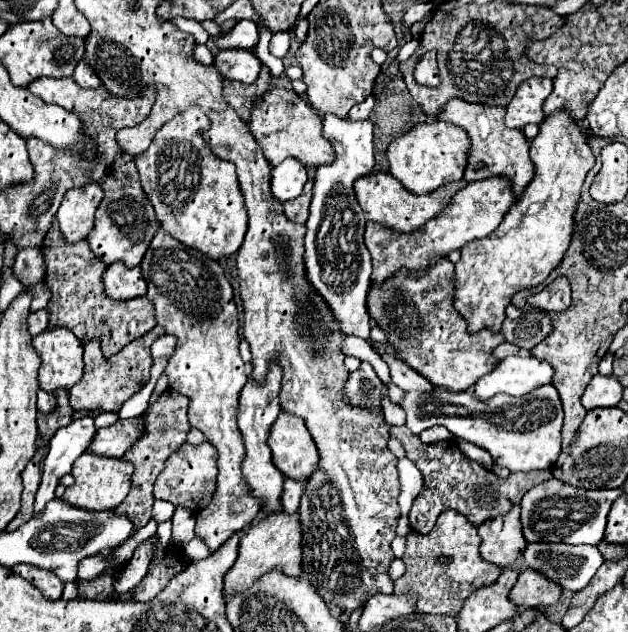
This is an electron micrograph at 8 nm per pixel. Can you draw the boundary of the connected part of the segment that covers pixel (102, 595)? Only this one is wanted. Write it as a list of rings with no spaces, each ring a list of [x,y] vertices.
[[[117,565],[117,567],[109,567],[105,573],[101,573],[97,579],[91,581],[83,581],[77,579],[77,599],[97,599],[97,601],[111,601],[115,599],[115,583],[121,575],[121,571],[125,569],[125,565]]]

